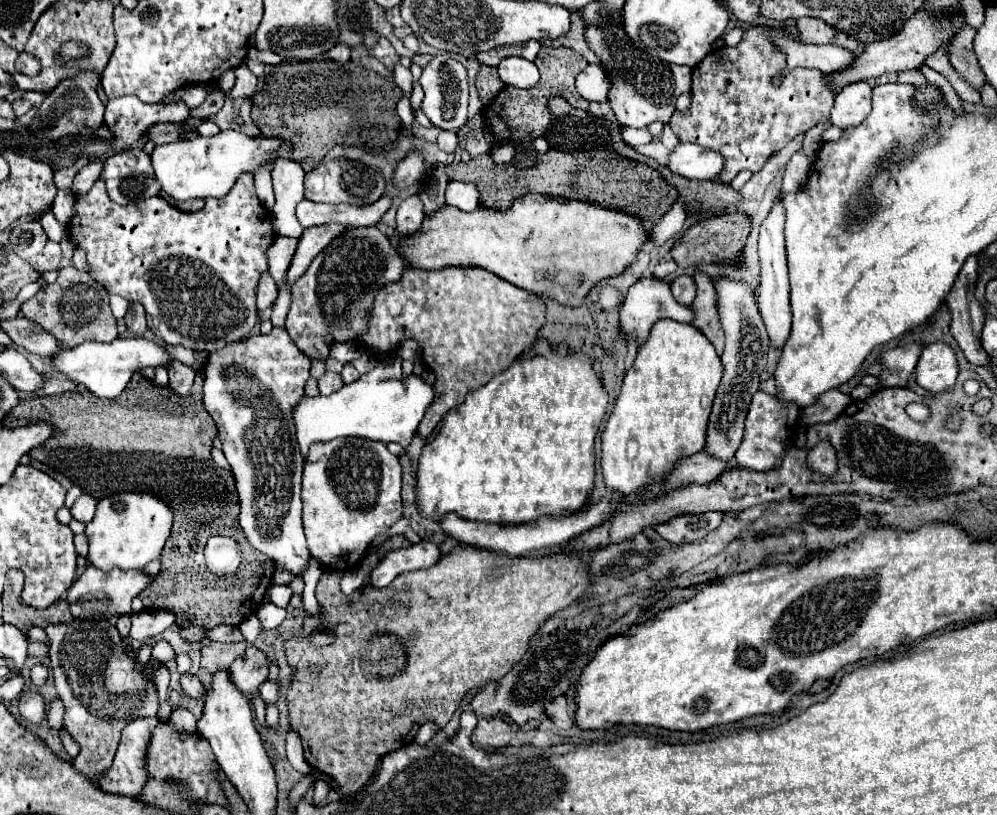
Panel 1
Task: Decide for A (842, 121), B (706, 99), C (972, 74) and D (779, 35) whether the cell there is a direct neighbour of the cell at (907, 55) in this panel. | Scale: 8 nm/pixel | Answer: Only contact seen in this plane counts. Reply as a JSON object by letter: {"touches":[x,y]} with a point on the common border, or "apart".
{"A":{"touches":[850,83]},"B":{"touches":[827,84]},"C":{"touches":[956,31]},"D":{"touches":[843,69]}}

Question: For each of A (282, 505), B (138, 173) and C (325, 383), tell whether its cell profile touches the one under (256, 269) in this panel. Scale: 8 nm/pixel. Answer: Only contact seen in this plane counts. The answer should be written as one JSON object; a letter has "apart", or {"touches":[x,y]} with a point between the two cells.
{"A":{"touches":[228,342]},"B":{"touches":[117,202]},"C":"apart"}

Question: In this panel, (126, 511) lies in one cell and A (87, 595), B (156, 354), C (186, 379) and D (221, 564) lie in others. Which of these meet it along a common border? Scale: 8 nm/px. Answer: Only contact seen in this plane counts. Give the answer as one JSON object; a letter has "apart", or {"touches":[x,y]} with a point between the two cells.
{"A":{"touches":[116,567]},"B":"apart","C":"apart","D":"apart"}

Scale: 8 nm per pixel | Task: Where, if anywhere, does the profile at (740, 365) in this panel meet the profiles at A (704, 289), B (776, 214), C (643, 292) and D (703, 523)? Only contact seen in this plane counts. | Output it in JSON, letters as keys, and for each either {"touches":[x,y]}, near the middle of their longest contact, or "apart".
{"A":{"touches":[719,318]},"B":{"touches":[762,320]},"C":"apart","D":"apart"}

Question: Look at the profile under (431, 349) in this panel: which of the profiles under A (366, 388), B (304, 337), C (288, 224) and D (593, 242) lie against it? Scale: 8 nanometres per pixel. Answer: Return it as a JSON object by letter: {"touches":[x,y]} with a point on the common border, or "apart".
{"A":{"touches":[428,407]},"B":{"touches":[374,301]},"C":"apart","D":{"touches":[483,269]}}

